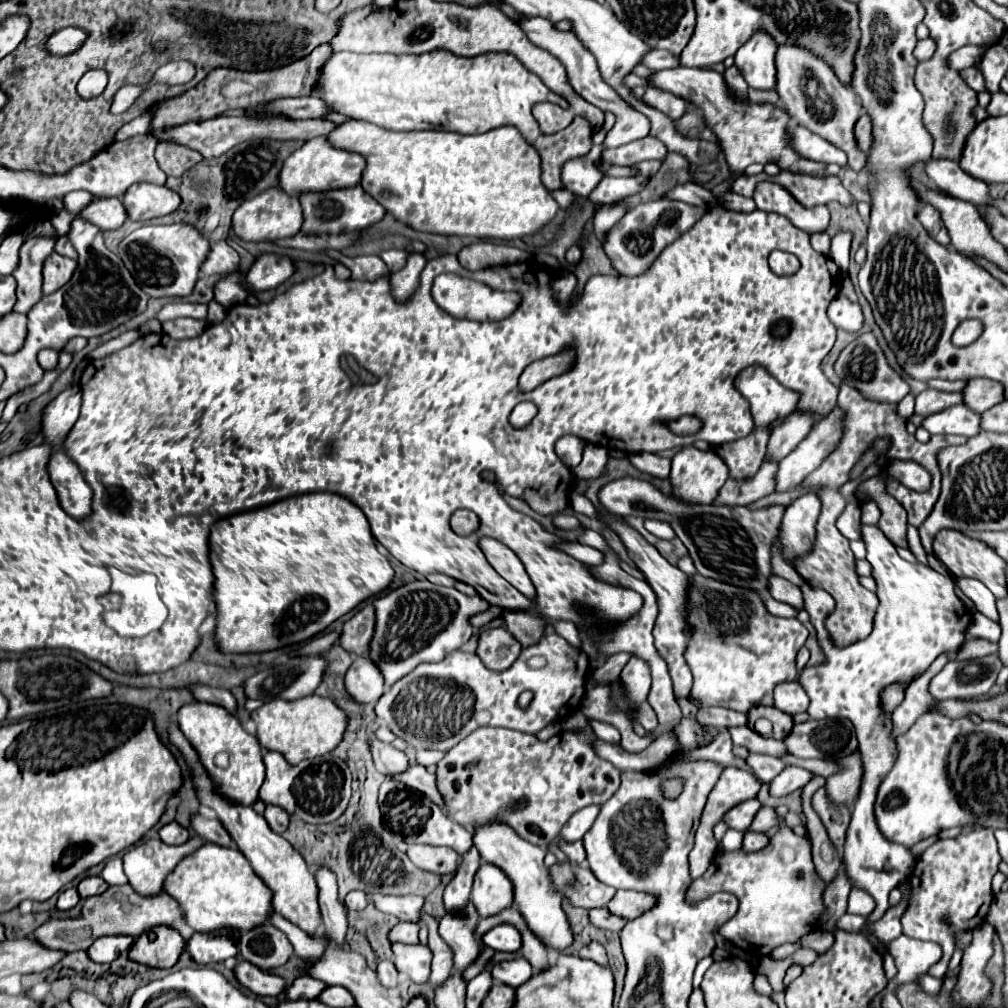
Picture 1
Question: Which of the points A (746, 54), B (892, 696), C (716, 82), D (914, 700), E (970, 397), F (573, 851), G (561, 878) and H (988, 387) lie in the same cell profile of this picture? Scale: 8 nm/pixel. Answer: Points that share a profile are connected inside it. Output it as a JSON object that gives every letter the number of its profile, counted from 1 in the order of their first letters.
{"A":1,"B":2,"C":3,"D":4,"E":5,"F":6,"G":7,"H":5}

